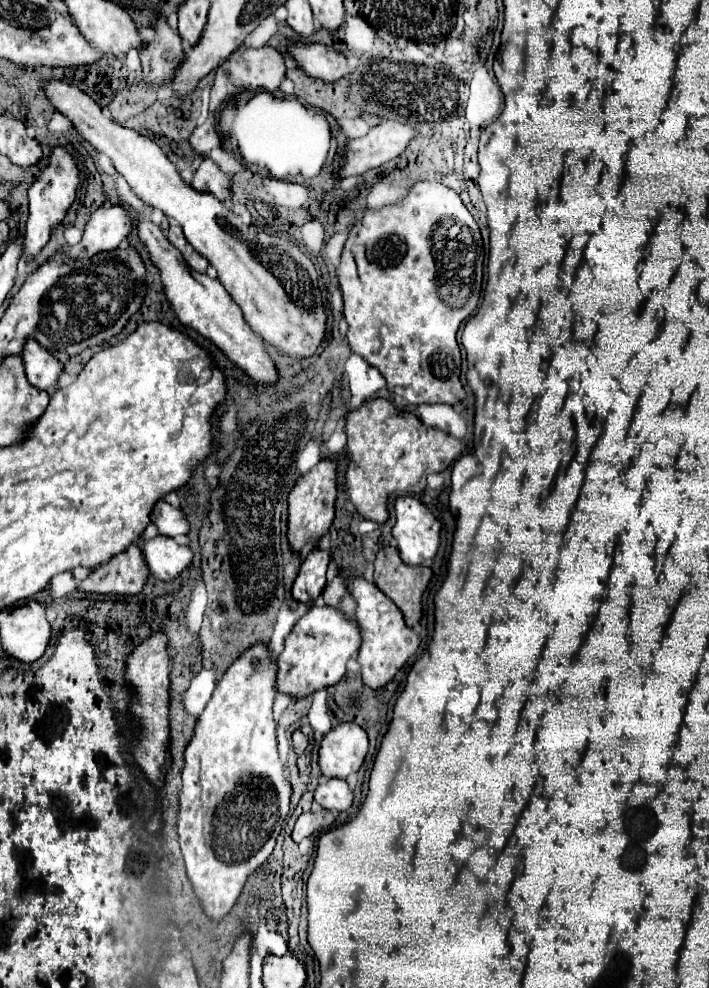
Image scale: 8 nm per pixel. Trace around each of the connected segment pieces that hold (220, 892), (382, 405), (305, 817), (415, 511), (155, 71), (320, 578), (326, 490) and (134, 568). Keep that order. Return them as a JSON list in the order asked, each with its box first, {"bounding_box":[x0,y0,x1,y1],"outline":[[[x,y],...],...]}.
[{"bounding_box":[180,644,290,922],"outline":[[[256,644],[226,670],[184,752],[180,848],[194,894],[212,922],[226,918],[246,878],[272,854],[288,814],[290,786],[284,782],[272,716],[276,664],[268,660],[266,652],[264,644]]]},{"bounding_box":[346,398,464,524],"outline":[[[374,398],[346,414],[346,492],[356,512],[376,524],[388,520],[388,498],[392,494],[420,494],[430,472],[446,470],[460,456],[464,444],[450,434],[426,428],[414,414],[400,414],[384,400]]]},{"bounding_box":[292,810,332,842],"outline":[[[328,810],[304,812],[296,820],[296,826],[292,830],[292,840],[294,842],[302,842],[306,836],[312,836],[316,830],[328,828],[330,824],[332,824],[332,814]]]},{"bounding_box":[392,496,440,564],"outline":[[[400,496],[394,502],[396,510],[396,524],[392,528],[392,536],[398,542],[400,558],[404,564],[422,564],[424,560],[432,560],[440,546],[440,522],[434,518],[434,514],[416,498],[412,496]]]},{"bounding_box":[140,16,184,86],"outline":[[[154,16],[152,28],[156,32],[156,38],[144,42],[144,48],[140,48],[140,60],[142,60],[144,80],[148,84],[160,86],[172,80],[172,74],[180,64],[184,52],[182,52],[180,34],[170,28],[164,16]]]},{"bounding_box":[292,548,330,606],"outline":[[[316,548],[306,556],[304,564],[300,566],[298,578],[292,586],[292,596],[298,604],[312,606],[316,598],[322,594],[326,586],[328,562],[330,562],[330,552],[324,552],[320,548]]]},{"bounding_box":[288,460,336,554],"outline":[[[320,460],[306,476],[298,478],[288,496],[288,544],[294,554],[300,554],[306,544],[320,544],[334,520],[336,500],[336,464]]]},{"bounding_box":[76,544,148,596],"outline":[[[130,544],[126,552],[120,552],[108,564],[92,570],[86,580],[78,582],[76,588],[92,594],[128,596],[142,590],[148,574],[148,566],[138,544]]]}]

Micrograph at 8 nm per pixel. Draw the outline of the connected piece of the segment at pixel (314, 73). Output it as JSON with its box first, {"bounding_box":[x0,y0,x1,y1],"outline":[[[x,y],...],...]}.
{"bounding_box":[288,40,350,82],"outline":[[[298,40],[288,44],[288,54],[296,60],[298,68],[312,78],[334,82],[346,78],[350,72],[344,54],[336,52],[332,46]]]}

